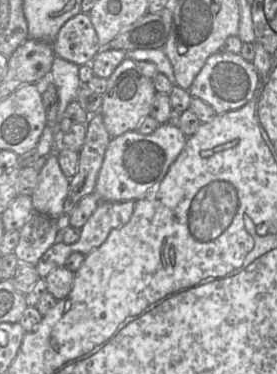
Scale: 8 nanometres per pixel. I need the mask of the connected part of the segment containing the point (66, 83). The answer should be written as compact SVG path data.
M55 55L51 68L52 82L57 88L59 98L59 109L57 122L64 116L68 104L77 100L81 81L79 79L79 66Z

